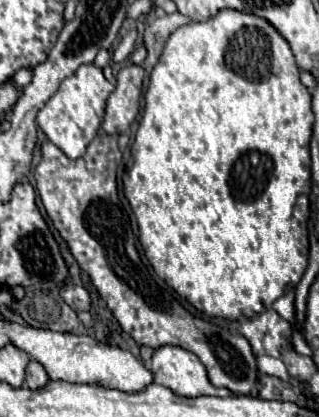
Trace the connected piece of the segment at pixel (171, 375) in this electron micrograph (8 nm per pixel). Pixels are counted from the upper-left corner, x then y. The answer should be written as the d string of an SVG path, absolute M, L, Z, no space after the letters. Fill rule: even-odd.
M161 345L153 353L151 371L155 373L155 383L169 387L173 393L183 397L197 395L233 395L227 389L217 389L209 383L203 363L187 349L175 345Z

